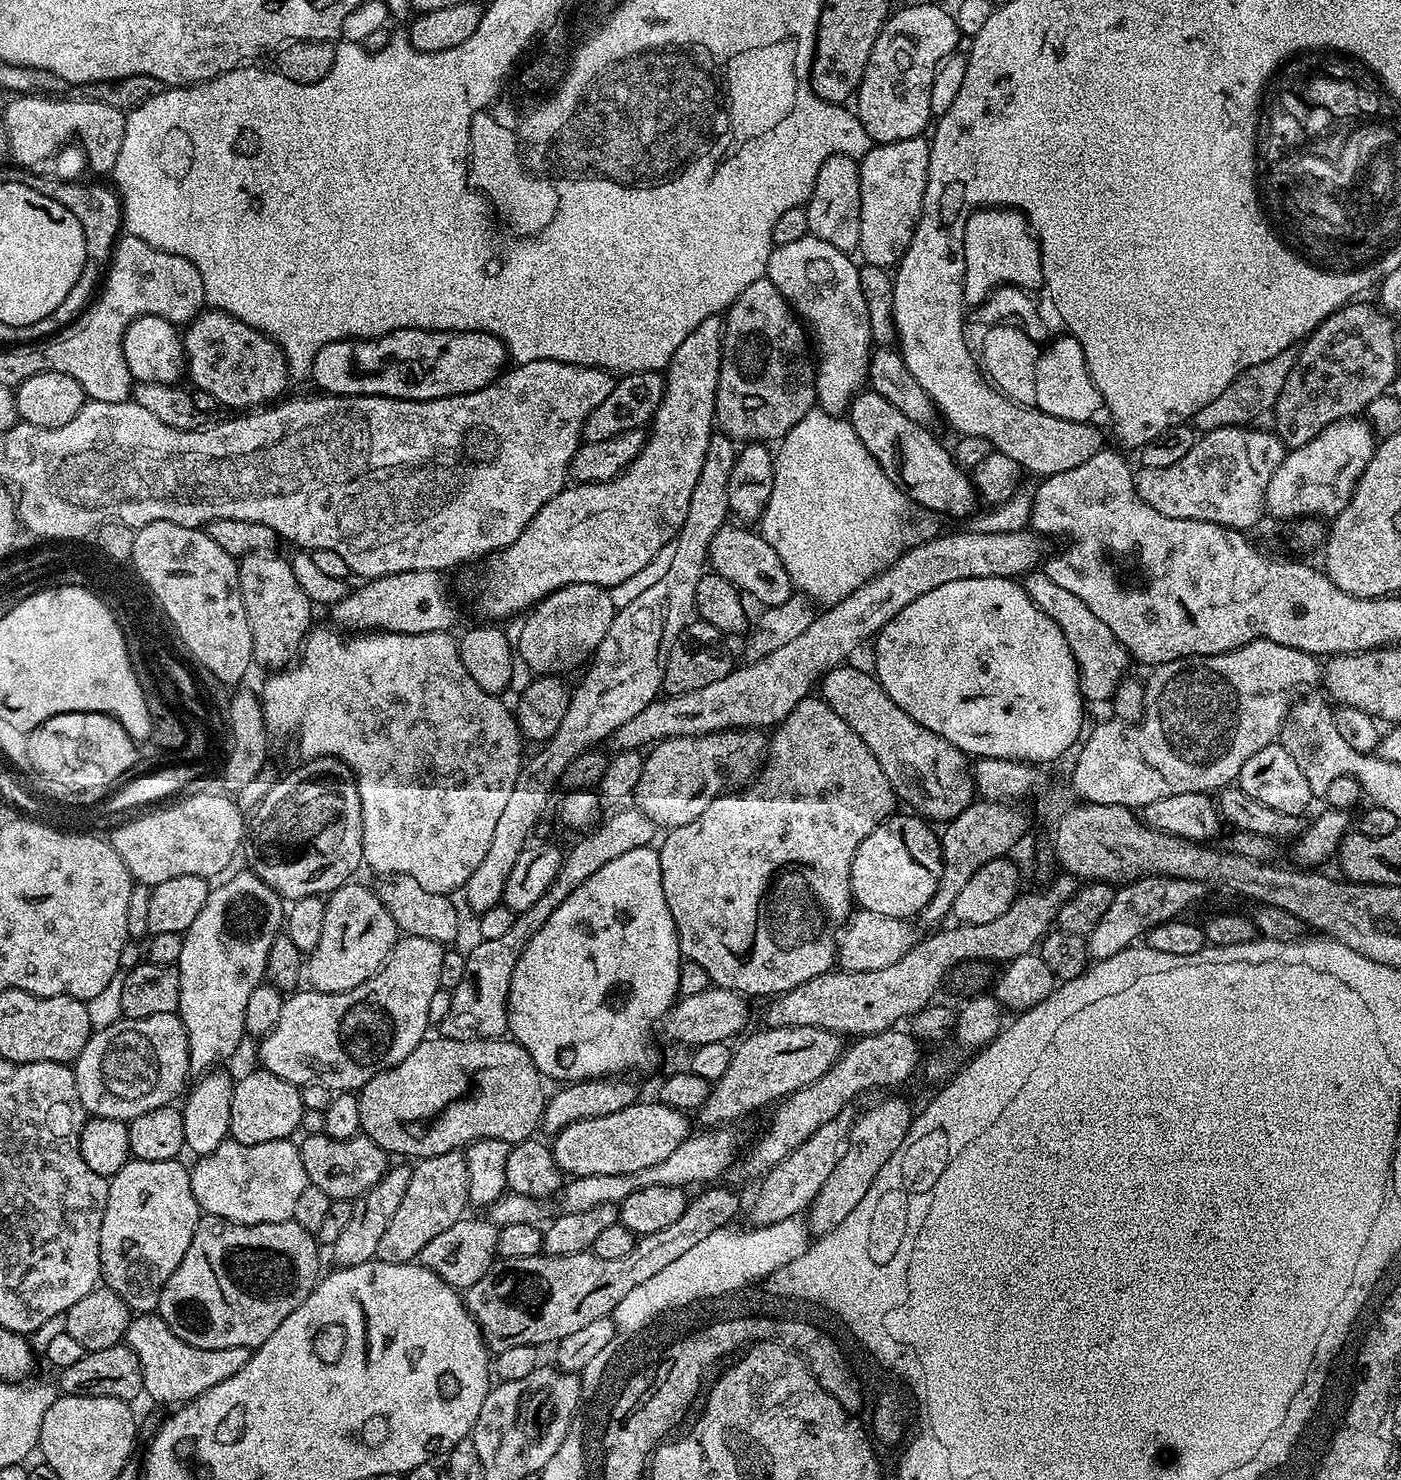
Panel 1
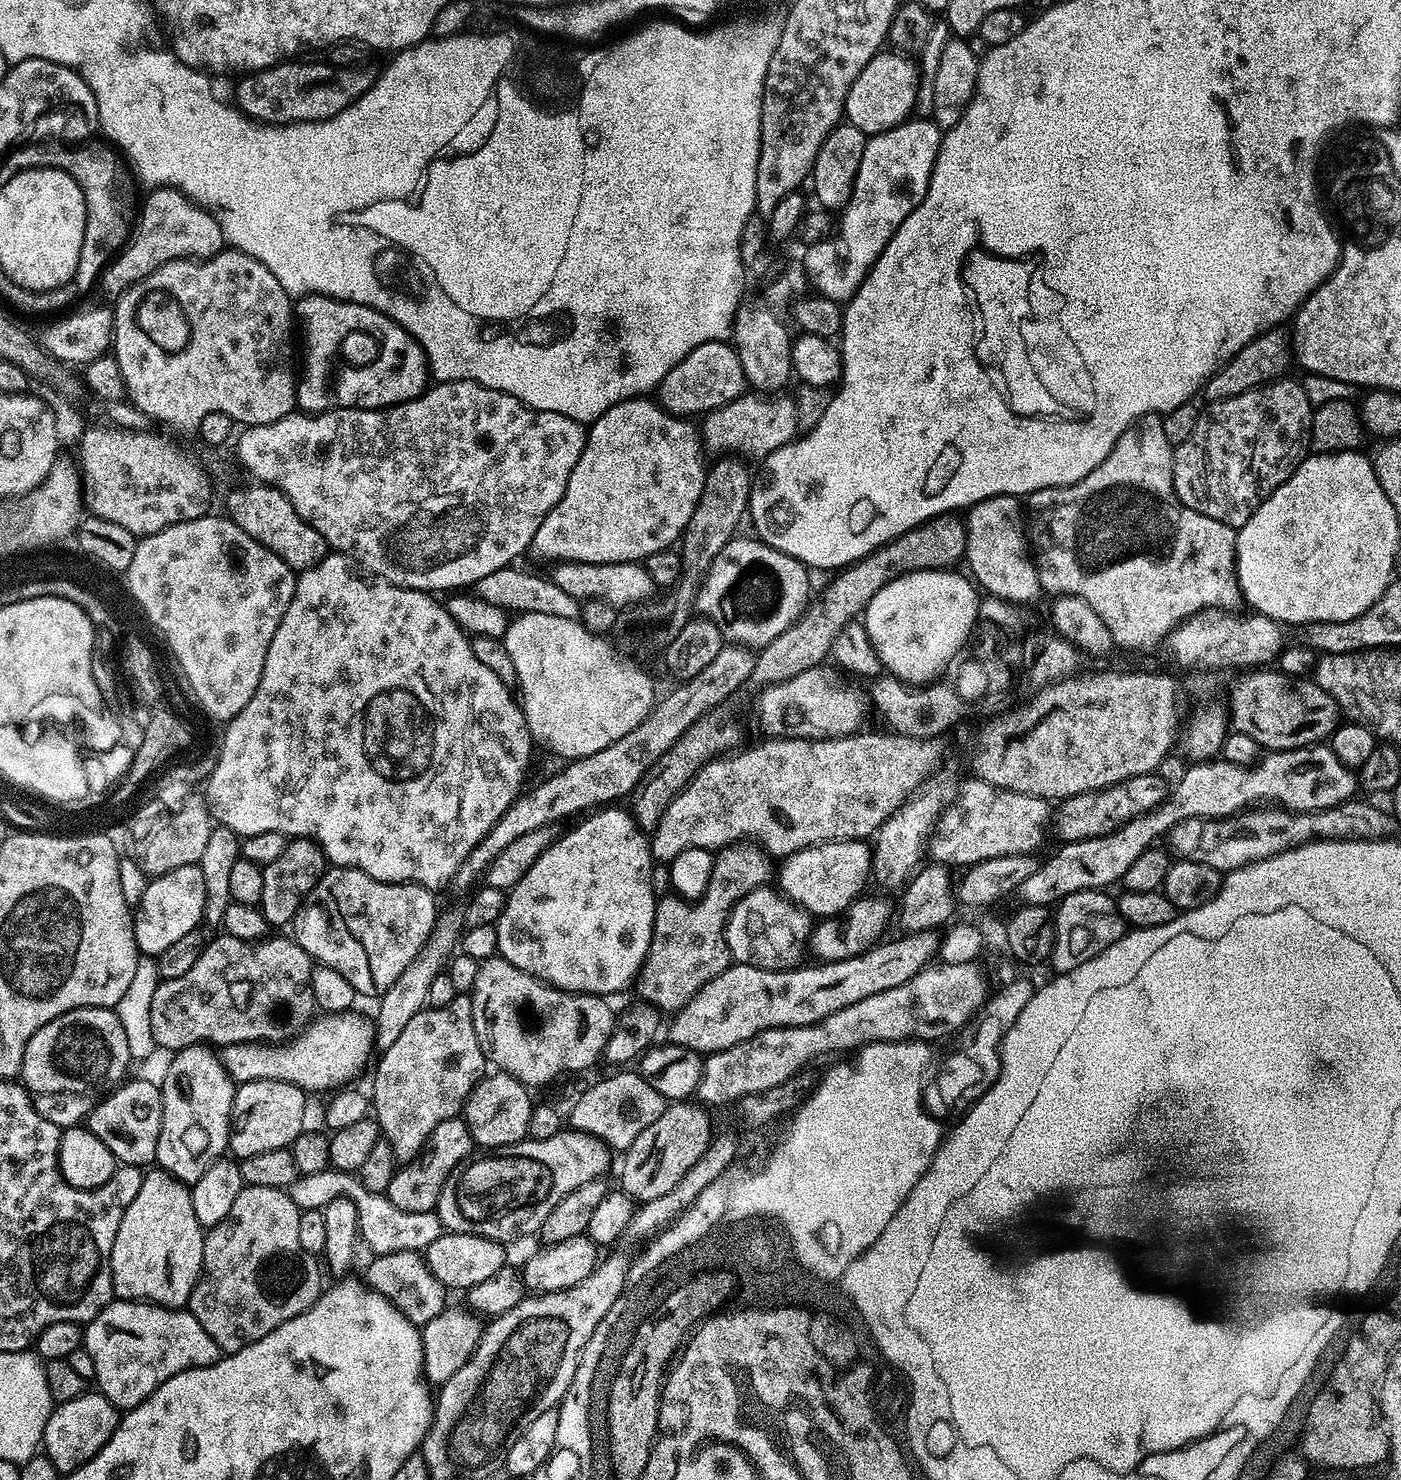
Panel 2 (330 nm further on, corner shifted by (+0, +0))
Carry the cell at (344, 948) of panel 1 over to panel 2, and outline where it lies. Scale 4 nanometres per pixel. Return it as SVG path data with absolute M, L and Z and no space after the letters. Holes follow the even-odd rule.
M333 867L325 871L314 890L310 890L307 902L296 911L290 925L290 936L317 965L333 968L342 974L361 997L376 998L398 982L402 970L414 962L430 938L438 919L436 900L432 896L435 895L420 884L383 884L357 868Z

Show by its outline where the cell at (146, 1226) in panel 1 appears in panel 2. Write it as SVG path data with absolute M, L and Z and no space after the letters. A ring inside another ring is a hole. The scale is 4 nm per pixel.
M155 1170L156 1172L144 1172L144 1181L142 1186L138 1186L138 1194L134 1194L134 1202L130 1202L130 1206L126 1206L126 1214L122 1214L122 1218L118 1222L118 1230L114 1234L114 1250L110 1254L110 1266L112 1267L112 1291L121 1300L138 1300L145 1304L158 1304L162 1308L172 1308L180 1310L187 1305L190 1294L194 1290L197 1280L202 1275L204 1267L204 1238L205 1229L201 1228L198 1218L194 1218L194 1202L189 1187L180 1180L174 1179L172 1175L163 1170Z

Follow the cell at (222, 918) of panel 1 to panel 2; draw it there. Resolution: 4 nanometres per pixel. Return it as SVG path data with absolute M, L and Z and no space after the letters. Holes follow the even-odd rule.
M191 1044L188 1048L181 1048L171 1057L172 1061L164 1072L164 1081L159 1081L158 1084L162 1098L162 1130L158 1134L155 1163L187 1186L196 1184L209 1163L221 1159L228 1147L232 1103L236 1097L237 1085L224 1069L221 1057L212 1052L215 1051L207 1044Z

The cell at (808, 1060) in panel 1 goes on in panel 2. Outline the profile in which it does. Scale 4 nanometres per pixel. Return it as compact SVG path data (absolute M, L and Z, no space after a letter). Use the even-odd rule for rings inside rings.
M692 1102L669 1103L662 1118L658 1118L654 1126L642 1130L642 1134L634 1138L632 1145L623 1149L624 1161L620 1164L619 1184L623 1192L636 1202L670 1194L674 1186L682 1182L683 1175L704 1156L704 1152L714 1140L712 1120L707 1114L709 1115L703 1107Z

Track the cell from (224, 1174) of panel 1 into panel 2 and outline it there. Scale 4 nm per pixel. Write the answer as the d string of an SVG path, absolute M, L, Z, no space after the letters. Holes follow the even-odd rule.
M325 1170L309 1176L298 1175L295 1182L286 1190L288 1199L293 1200L302 1210L310 1208L325 1208L334 1198L344 1196L352 1203L358 1212L359 1239L376 1240L376 1256L398 1254L399 1252L419 1252L430 1246L442 1234L440 1219L435 1211L403 1212L395 1208L385 1194L370 1194L360 1185L359 1179L350 1172Z

